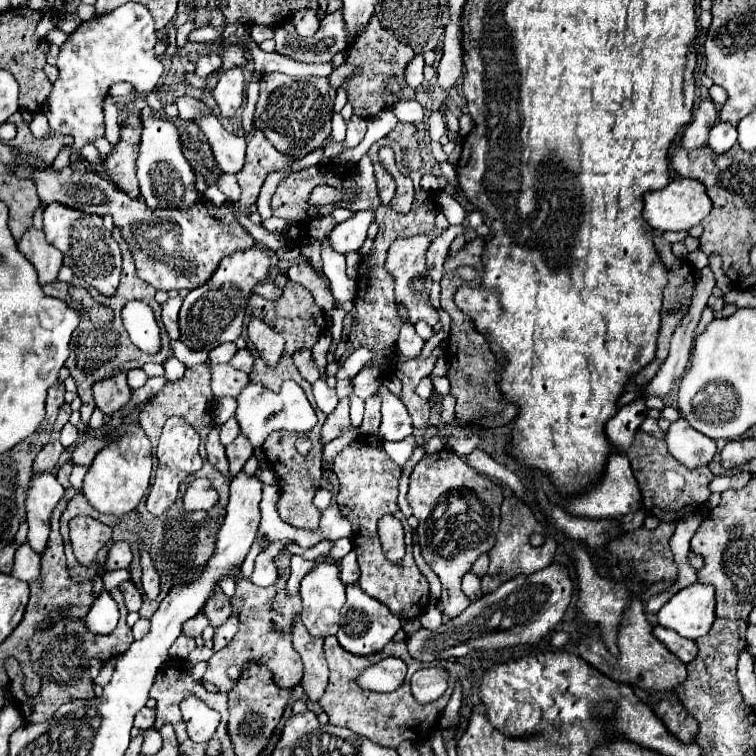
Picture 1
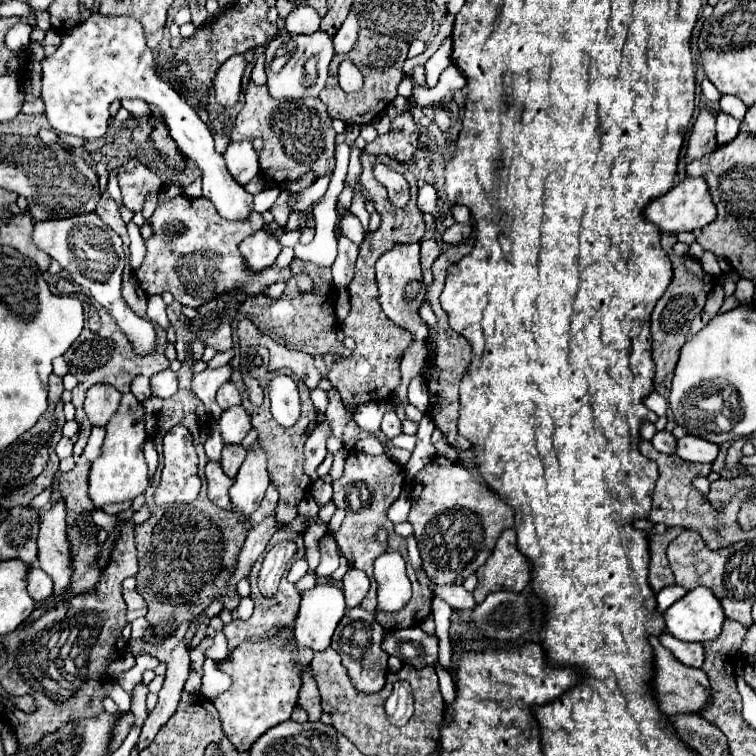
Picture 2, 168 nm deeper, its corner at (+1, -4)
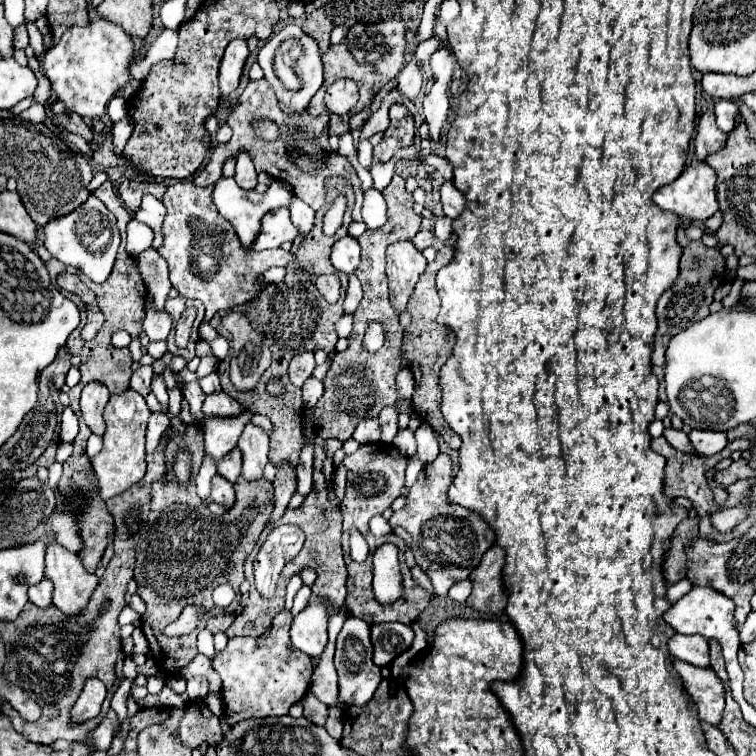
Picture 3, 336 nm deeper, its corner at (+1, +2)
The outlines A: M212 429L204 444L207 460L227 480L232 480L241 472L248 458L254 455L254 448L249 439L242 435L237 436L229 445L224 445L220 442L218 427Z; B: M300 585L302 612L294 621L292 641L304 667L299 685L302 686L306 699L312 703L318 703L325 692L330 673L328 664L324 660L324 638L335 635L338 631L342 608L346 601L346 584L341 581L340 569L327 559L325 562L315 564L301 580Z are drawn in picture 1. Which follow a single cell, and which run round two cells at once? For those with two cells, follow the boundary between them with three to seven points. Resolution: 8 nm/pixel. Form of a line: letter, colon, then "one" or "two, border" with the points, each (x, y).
A: two, border (226, 445), (224, 451), (231, 477)
B: two, border (300, 618), (302, 625), (313, 636), (323, 639)

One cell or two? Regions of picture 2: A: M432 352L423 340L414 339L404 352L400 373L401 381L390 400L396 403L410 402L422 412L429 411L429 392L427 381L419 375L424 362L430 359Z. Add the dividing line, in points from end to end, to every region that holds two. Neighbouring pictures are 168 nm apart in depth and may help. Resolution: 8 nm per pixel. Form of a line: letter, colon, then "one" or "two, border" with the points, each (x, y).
A: two, border (418, 375), (408, 383), (406, 389), (407, 401)

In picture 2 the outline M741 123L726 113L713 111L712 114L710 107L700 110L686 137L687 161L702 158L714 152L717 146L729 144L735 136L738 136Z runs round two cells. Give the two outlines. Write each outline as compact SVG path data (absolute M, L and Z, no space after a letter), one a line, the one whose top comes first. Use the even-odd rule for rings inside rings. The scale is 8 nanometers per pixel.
M710 107L699 111L696 122L686 137L687 161L697 160L719 146L716 141L716 112L710 112Z
M716 112L716 115L716 141L719 146L723 146L738 136L742 122L726 113Z

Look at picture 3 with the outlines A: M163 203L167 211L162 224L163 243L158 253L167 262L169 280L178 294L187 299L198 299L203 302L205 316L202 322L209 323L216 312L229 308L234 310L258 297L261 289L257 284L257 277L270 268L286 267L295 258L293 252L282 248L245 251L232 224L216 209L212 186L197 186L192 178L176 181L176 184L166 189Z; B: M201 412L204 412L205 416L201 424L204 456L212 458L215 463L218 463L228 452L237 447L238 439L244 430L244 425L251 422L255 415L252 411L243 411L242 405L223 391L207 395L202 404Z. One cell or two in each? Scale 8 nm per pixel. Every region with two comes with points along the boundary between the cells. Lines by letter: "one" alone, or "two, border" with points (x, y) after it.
A: one
B: two, border (243, 411), (232, 417), (212, 416), (205, 418)

